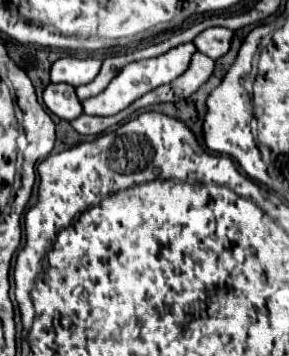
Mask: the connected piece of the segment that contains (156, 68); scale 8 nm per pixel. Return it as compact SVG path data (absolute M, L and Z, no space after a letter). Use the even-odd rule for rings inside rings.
M189 42L189 44L181 44L157 58L149 58L149 60L139 60L139 62L131 62L129 66L125 66L111 82L109 86L93 96L93 98L87 98L83 100L83 112L85 114L93 114L93 116L113 116L121 110L125 110L131 102L135 102L137 98L141 98L143 94L163 86L163 84L169 84L173 82L177 76L181 76L181 72L185 72L185 68L189 68L189 60L193 58L193 52L197 52L197 48Z

